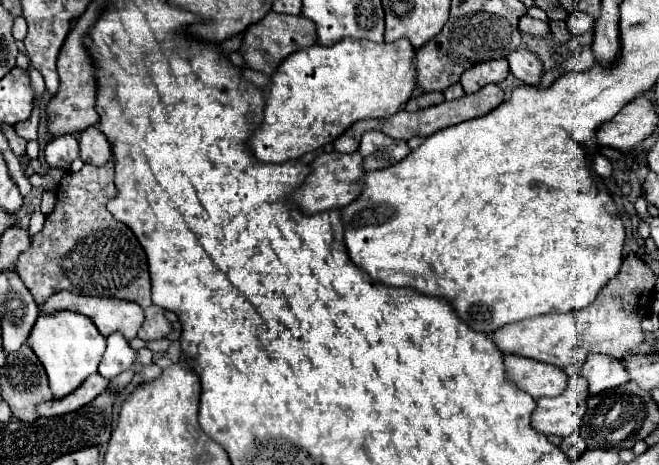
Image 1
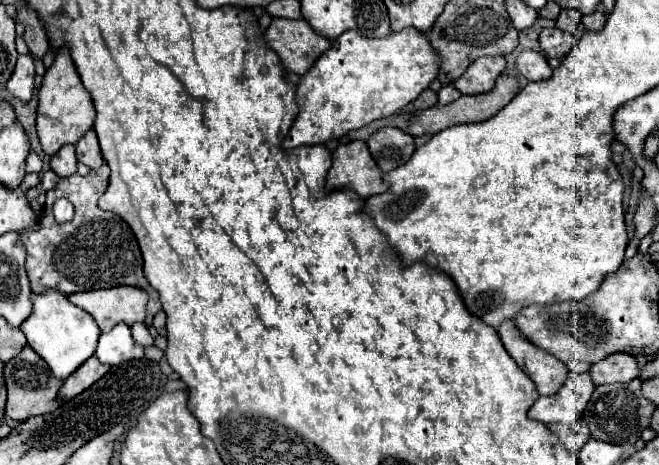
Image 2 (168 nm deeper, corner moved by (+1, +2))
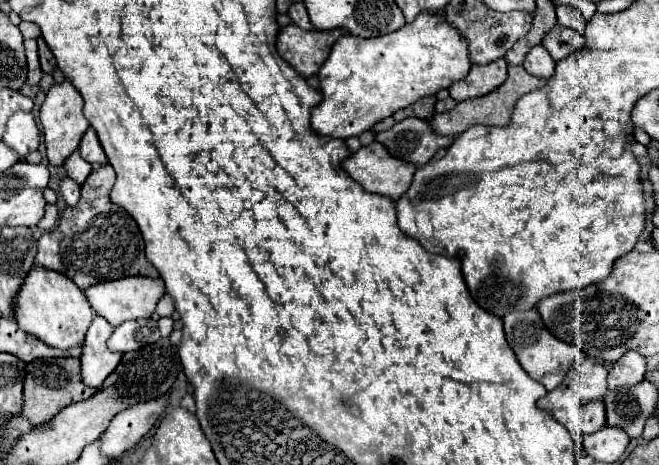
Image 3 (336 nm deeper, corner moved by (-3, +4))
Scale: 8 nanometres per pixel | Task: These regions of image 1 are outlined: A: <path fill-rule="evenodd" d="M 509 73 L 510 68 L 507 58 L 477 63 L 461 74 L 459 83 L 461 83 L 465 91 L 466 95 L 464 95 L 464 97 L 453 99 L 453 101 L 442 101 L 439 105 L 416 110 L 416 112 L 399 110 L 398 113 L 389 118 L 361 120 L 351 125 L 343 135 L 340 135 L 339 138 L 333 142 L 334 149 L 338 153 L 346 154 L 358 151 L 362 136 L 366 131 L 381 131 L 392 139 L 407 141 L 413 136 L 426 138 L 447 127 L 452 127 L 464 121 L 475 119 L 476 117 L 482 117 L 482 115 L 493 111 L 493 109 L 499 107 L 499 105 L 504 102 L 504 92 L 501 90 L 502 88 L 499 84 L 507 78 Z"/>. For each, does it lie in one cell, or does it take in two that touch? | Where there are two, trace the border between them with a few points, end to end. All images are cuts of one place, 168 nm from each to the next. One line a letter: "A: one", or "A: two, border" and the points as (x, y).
A: two, border (498, 84), (490, 82), (477, 92), (466, 94)

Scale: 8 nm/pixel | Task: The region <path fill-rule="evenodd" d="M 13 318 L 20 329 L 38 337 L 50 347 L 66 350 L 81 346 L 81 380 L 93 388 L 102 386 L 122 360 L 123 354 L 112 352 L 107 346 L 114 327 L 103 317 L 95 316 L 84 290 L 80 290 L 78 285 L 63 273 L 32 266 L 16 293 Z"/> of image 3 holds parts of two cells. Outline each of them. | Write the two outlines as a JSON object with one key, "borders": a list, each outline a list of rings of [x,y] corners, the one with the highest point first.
{"borders":[[[[32,266],[16,293],[13,318],[20,329],[53,348],[66,350],[75,346],[82,347],[94,316],[95,312],[85,297],[84,290],[80,290],[78,285],[63,273],[52,269]]],[[[94,316],[83,343],[81,360],[81,380],[83,383],[99,388],[122,360],[123,354],[110,351],[108,338],[114,327],[103,317]]]]}

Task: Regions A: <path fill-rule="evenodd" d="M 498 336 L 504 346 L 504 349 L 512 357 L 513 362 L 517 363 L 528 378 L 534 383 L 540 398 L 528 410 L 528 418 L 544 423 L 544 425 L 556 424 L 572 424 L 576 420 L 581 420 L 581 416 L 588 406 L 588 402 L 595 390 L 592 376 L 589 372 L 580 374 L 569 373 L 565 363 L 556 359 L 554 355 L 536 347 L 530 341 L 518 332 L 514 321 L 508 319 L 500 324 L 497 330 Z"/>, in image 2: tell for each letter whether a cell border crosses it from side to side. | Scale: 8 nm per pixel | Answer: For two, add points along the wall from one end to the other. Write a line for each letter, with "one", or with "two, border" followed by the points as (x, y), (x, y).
A: two, border (570, 373), (559, 389), (551, 394), (541, 396)

